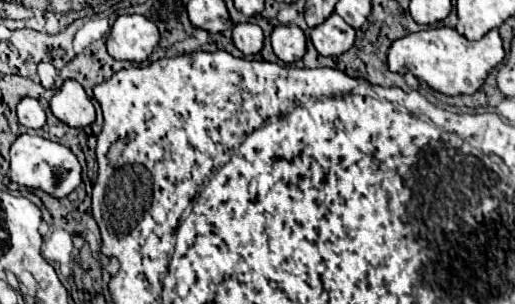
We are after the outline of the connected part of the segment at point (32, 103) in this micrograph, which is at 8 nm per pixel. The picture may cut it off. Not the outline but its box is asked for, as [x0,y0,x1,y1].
[17,97,47,129]

